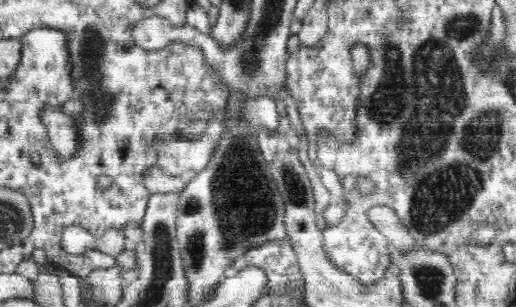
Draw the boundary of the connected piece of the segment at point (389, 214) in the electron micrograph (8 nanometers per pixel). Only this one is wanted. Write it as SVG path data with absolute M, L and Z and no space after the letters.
M386 205L373 206L367 211L367 218L376 230L386 237L391 256L398 258L400 253L417 248L414 236L399 221L399 217L390 207Z

